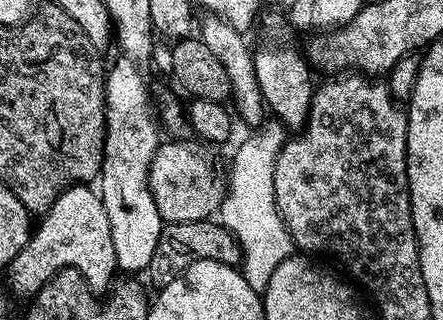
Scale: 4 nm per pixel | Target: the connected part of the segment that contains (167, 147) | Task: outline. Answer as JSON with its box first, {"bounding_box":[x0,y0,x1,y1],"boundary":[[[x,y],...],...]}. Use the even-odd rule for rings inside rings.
{"bounding_box":[150,141,224,224],"boundary":[[[201,141],[194,143],[159,142],[150,166],[150,192],[163,224],[200,221],[217,216],[224,194],[223,176],[218,176],[214,155]]]}

